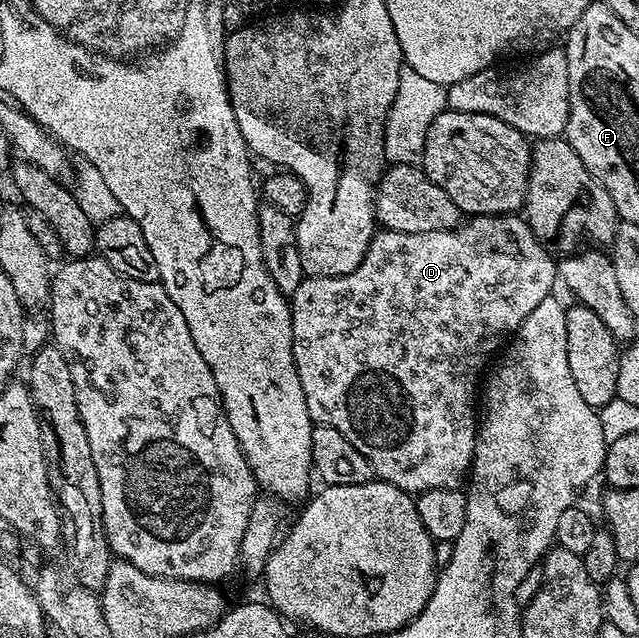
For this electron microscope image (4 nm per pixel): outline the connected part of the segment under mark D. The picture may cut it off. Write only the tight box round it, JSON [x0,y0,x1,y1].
[289,214,557,494]

